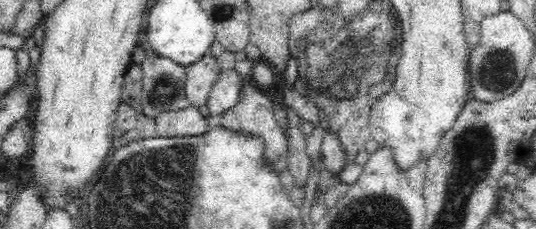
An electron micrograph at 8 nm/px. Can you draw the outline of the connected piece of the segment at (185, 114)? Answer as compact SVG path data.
M194 106L165 109L154 119L156 136L195 136L207 132L204 116Z

